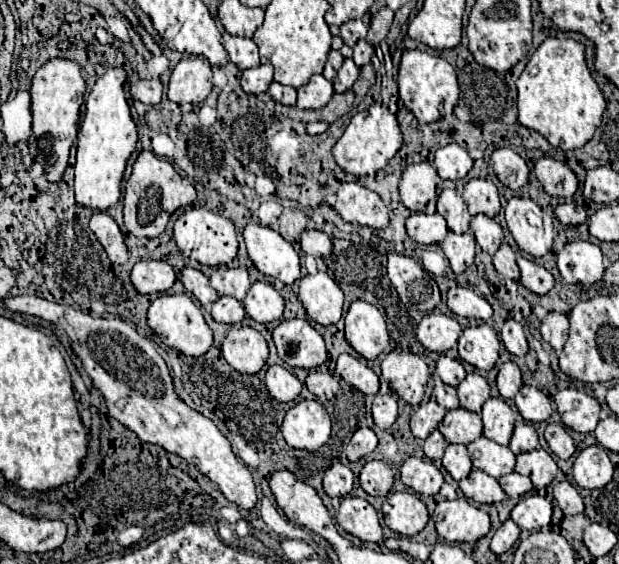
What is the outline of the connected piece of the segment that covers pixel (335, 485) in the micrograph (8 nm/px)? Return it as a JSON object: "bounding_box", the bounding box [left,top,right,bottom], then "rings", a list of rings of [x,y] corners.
{"bounding_box":[323,463,353,497],"rings":[[[335,463],[325,471],[323,489],[329,497],[345,497],[353,489],[353,473],[349,467]]]}

